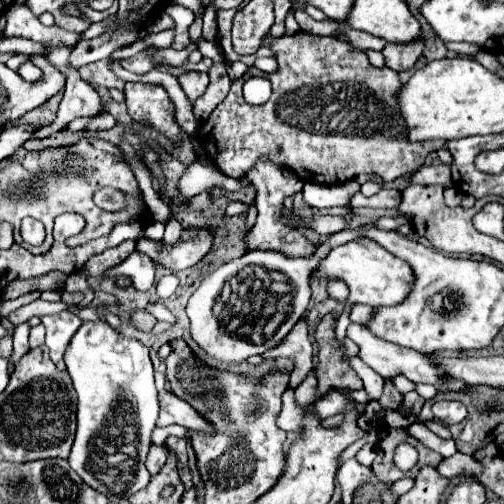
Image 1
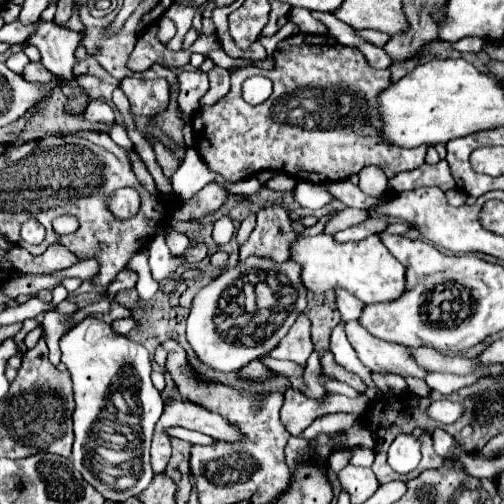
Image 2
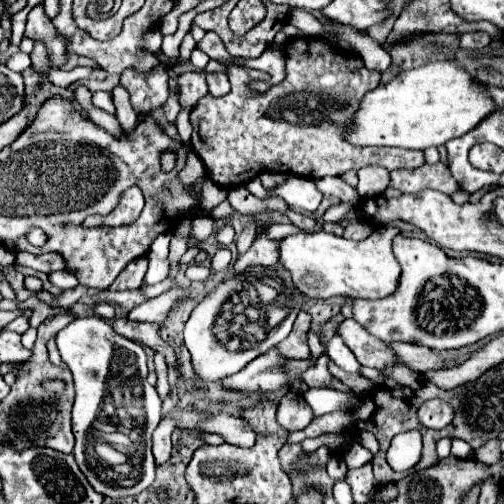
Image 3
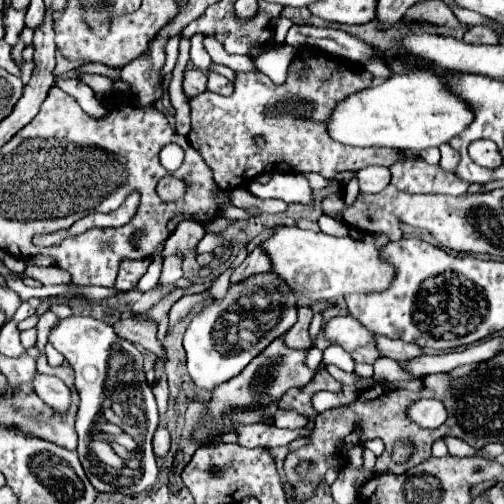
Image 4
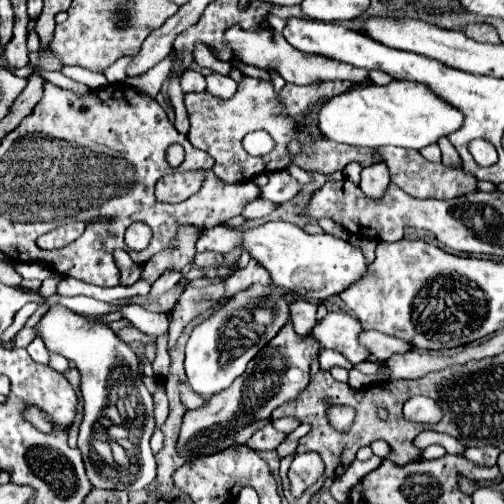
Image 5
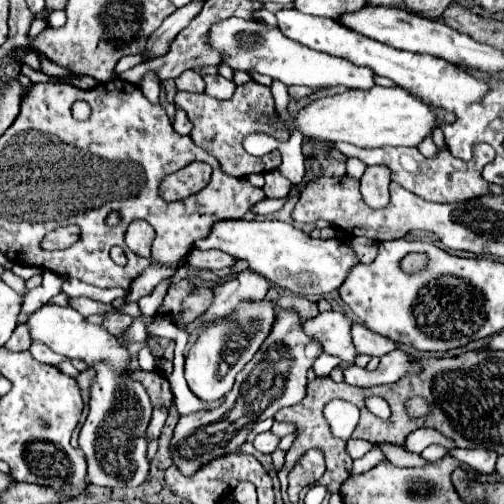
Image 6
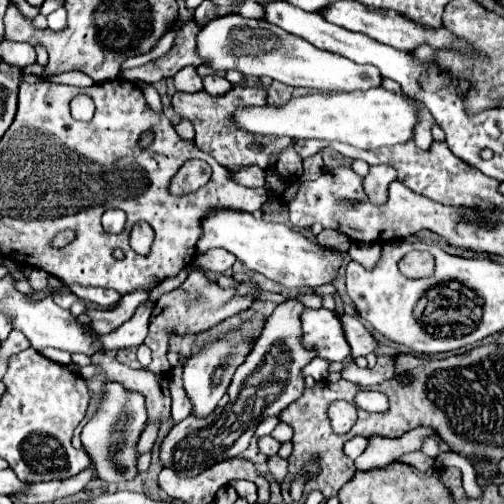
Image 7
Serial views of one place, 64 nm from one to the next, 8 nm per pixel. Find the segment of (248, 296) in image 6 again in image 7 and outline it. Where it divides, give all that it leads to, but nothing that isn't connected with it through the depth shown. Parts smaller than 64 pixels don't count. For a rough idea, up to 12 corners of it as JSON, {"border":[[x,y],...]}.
{"border":[[194,268],[160,296],[148,370],[168,376],[168,332],[194,336],[250,308],[252,282],[220,288]]}

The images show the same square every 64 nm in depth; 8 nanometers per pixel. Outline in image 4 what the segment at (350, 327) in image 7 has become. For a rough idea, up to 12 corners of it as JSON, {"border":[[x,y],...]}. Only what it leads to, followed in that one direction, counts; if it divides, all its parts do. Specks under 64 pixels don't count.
{"border":[[376,336],[386,358],[410,362],[424,354],[416,344]]}

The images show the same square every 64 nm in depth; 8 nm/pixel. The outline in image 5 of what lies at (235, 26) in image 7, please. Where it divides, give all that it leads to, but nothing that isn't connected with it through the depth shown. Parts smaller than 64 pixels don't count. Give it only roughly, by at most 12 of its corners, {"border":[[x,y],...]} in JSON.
{"border":[[230,28],[234,54],[286,82],[352,80],[368,70],[292,48],[272,32]]}

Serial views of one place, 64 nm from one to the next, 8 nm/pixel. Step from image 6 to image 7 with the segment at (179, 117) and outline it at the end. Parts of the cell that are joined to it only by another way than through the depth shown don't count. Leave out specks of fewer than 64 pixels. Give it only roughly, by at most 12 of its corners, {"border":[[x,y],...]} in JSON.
{"border":[[180,118],[174,128],[180,138],[194,140],[194,126],[188,118]]}

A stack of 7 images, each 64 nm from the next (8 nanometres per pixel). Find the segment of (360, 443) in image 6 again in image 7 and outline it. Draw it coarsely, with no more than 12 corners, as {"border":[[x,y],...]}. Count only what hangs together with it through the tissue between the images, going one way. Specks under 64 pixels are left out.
{"border":[[361,436],[345,442],[344,453],[355,460],[367,447]]}

